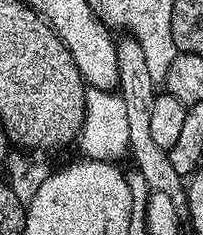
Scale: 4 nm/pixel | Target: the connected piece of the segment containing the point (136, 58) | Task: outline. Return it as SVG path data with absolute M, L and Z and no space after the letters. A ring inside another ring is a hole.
M132 37L122 38L117 44L117 56L119 57L119 94L124 107L127 108L127 131L129 133L129 152L132 166L149 182L149 190L167 193L174 199L177 207L184 208L185 192L183 190L183 176L175 173L174 166L169 160L169 153L159 149L151 137L151 109L155 105L155 97L159 94L159 85L151 77L147 67L147 61L143 57L143 49L139 41Z

